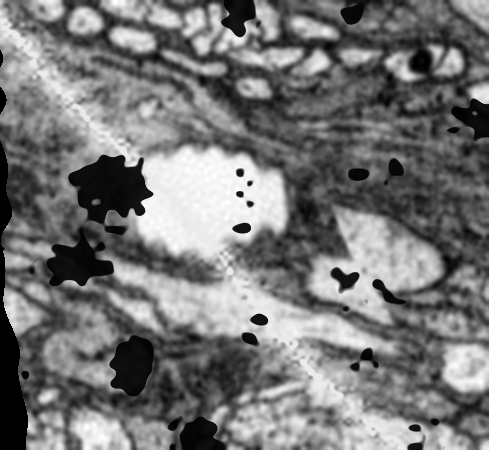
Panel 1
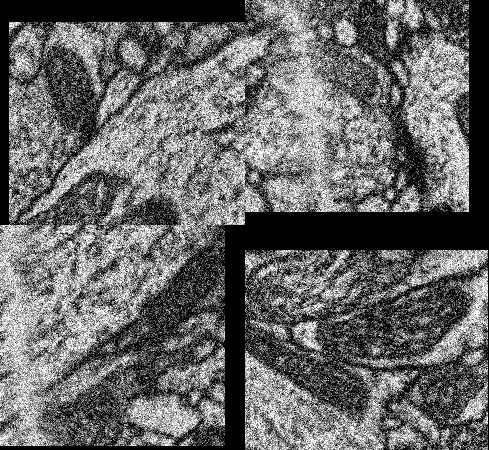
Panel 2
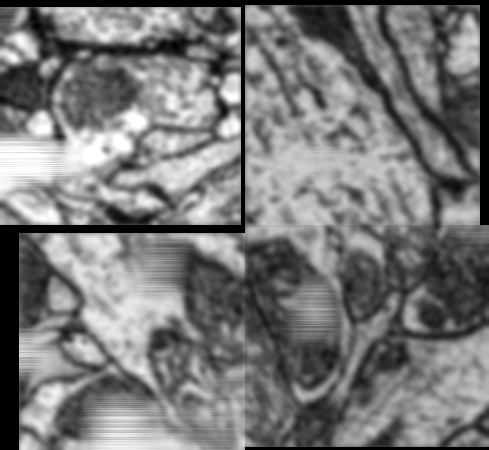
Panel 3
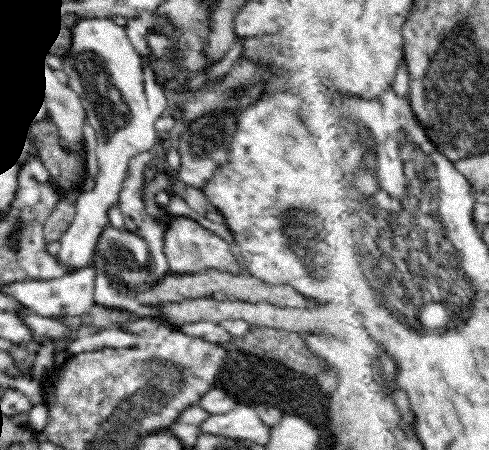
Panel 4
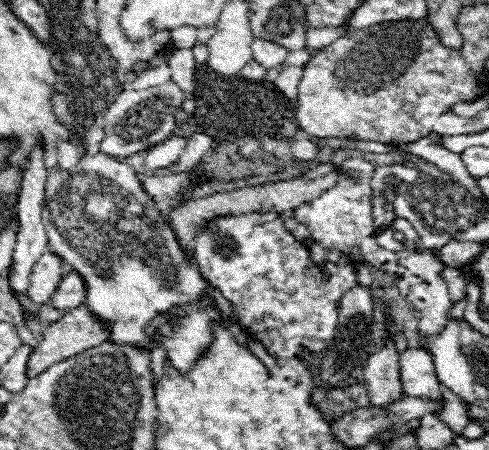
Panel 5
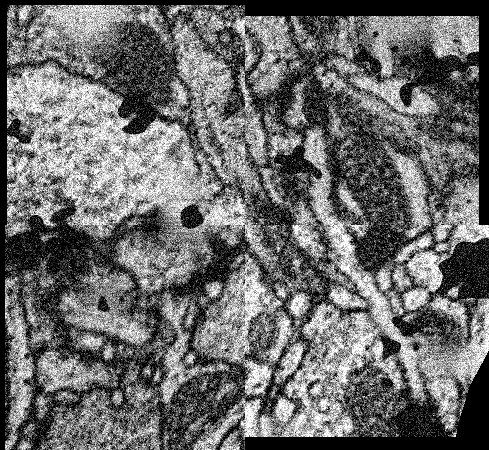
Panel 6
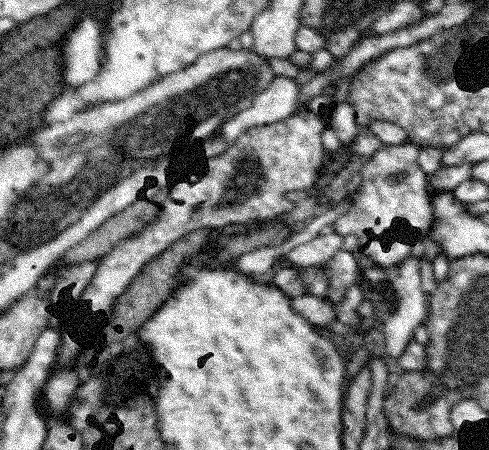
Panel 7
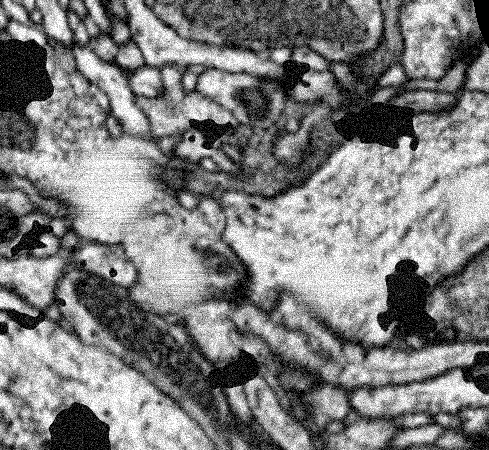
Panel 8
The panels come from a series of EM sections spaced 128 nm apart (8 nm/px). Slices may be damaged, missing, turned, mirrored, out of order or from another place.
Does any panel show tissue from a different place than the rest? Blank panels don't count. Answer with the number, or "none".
1

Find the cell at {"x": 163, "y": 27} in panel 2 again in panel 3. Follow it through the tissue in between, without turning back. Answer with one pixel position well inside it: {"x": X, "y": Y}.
{"x": 49, "y": 336}

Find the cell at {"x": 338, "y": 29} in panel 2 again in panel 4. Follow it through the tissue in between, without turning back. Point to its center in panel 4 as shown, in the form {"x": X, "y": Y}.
{"x": 210, "y": 331}

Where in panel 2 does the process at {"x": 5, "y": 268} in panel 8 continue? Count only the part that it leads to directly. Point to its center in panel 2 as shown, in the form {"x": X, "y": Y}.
{"x": 166, "y": 414}

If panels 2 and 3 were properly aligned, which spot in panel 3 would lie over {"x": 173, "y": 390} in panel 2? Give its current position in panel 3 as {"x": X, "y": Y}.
{"x": 434, "y": 43}

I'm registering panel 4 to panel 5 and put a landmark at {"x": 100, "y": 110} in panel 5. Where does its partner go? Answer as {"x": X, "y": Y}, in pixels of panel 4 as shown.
{"x": 408, "y": 401}

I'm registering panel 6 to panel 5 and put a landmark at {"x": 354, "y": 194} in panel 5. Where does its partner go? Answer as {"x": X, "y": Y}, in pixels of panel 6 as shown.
{"x": 248, "y": 330}

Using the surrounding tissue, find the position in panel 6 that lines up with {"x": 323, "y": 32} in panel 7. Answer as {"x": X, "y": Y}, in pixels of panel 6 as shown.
{"x": 423, "y": 318}

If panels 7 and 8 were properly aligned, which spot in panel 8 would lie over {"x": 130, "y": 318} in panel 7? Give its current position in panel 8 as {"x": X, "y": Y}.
{"x": 362, "y": 326}

